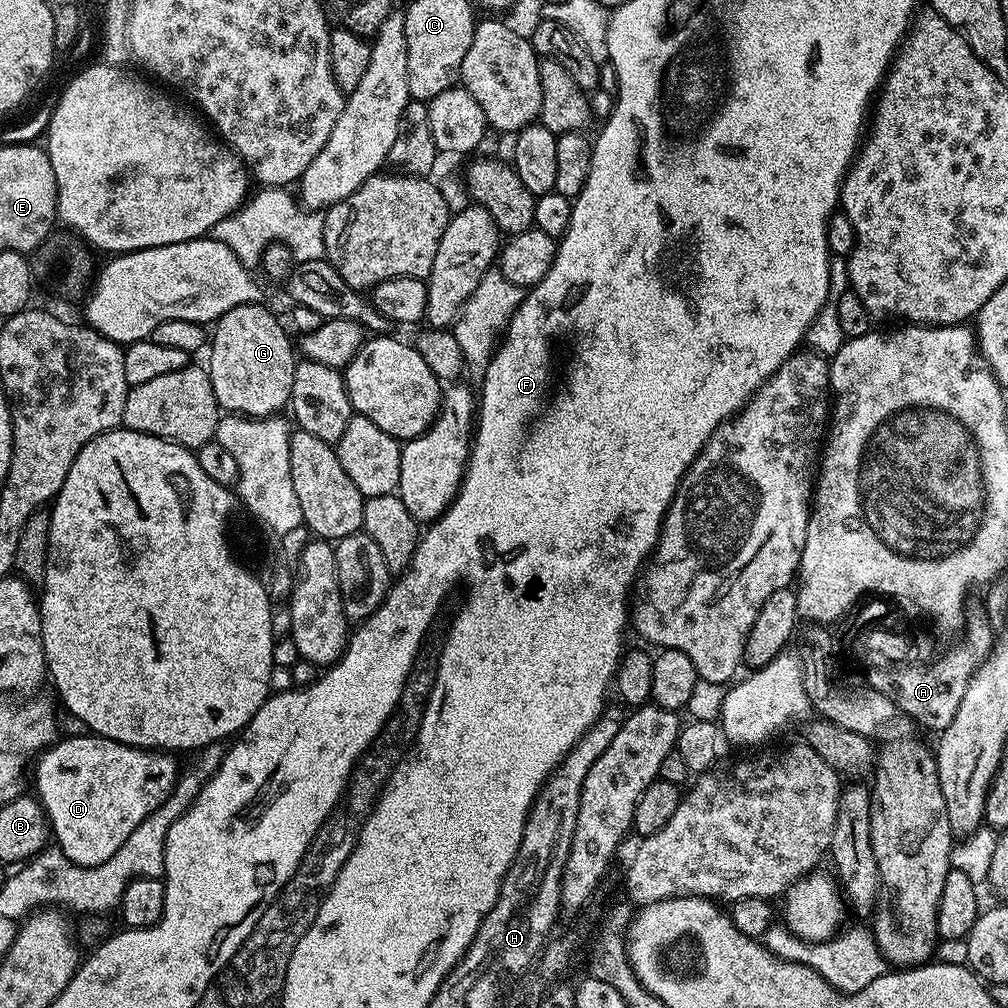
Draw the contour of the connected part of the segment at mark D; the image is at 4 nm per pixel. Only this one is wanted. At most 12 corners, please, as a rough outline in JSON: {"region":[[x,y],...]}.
{"region":[[88,734],[35,757],[55,847],[110,858],[174,790],[177,757]]}

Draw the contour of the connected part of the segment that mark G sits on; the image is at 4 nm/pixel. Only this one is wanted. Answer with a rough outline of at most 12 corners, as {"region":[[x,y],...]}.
{"region":[[263,303],[226,310],[206,367],[225,413],[289,407],[294,340]]}

